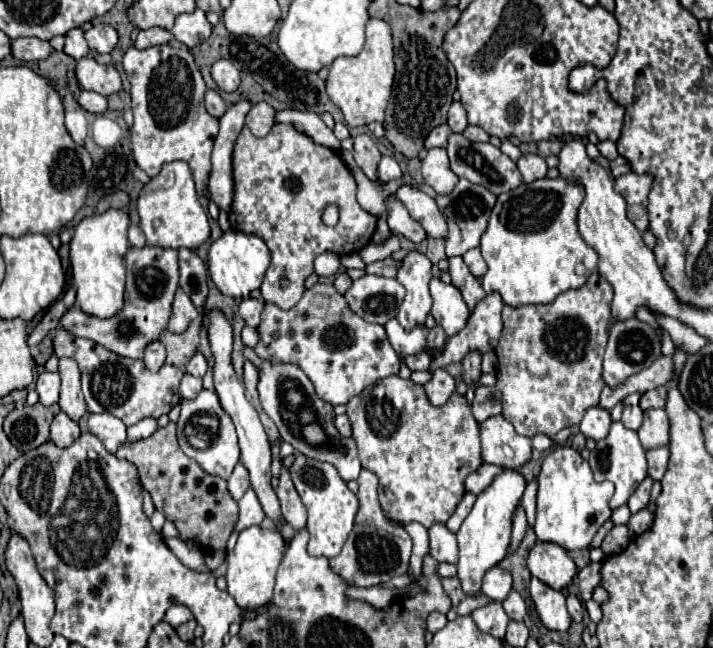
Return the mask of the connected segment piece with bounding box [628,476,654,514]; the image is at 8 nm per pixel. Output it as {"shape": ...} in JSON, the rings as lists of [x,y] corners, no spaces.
{"shape":[[[646,476],[644,480],[642,480],[642,484],[634,490],[634,494],[630,496],[630,500],[628,500],[628,508],[632,510],[632,514],[636,514],[636,512],[640,512],[640,510],[644,510],[646,508],[646,504],[648,504],[648,500],[650,500],[650,490],[652,490],[652,478],[650,476]]]}

